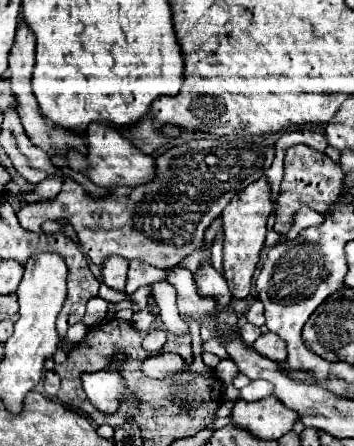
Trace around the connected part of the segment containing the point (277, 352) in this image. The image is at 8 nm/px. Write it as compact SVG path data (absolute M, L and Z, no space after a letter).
M265 332L261 334L255 342L253 342L253 348L261 354L261 356L267 356L275 362L285 362L287 358L287 348L285 348L285 342L275 338L273 332Z

